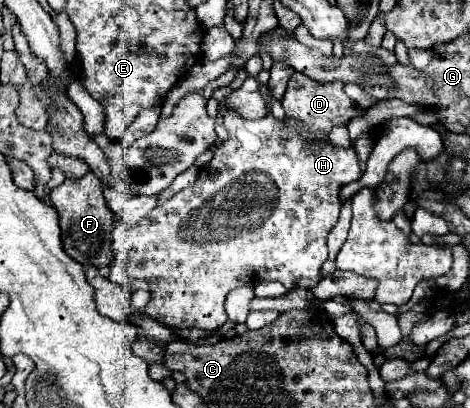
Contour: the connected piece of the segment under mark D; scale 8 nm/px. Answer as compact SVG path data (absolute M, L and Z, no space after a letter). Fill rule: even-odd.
M296 72L290 82L288 82L288 90L282 98L282 106L286 110L286 116L298 118L304 124L308 124L310 132L314 136L324 136L330 132L330 124L346 124L350 118L356 116L356 104L346 96L344 92L344 82L326 82L320 84L308 76L302 76L300 72Z

